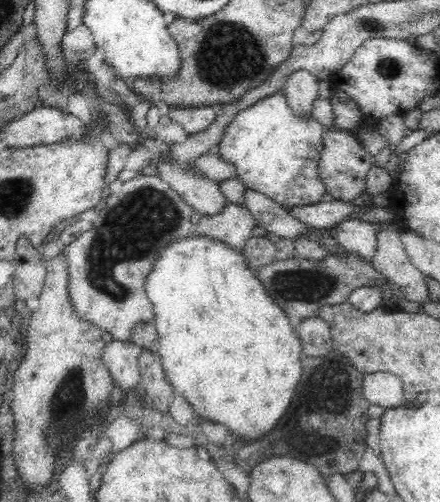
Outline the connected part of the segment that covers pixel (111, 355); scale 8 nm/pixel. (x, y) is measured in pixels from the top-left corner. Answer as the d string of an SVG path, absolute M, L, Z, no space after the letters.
M113 339L107 343L102 352L102 358L111 375L112 381L125 390L133 390L139 386L140 364L138 361L142 348L132 340L121 342Z

